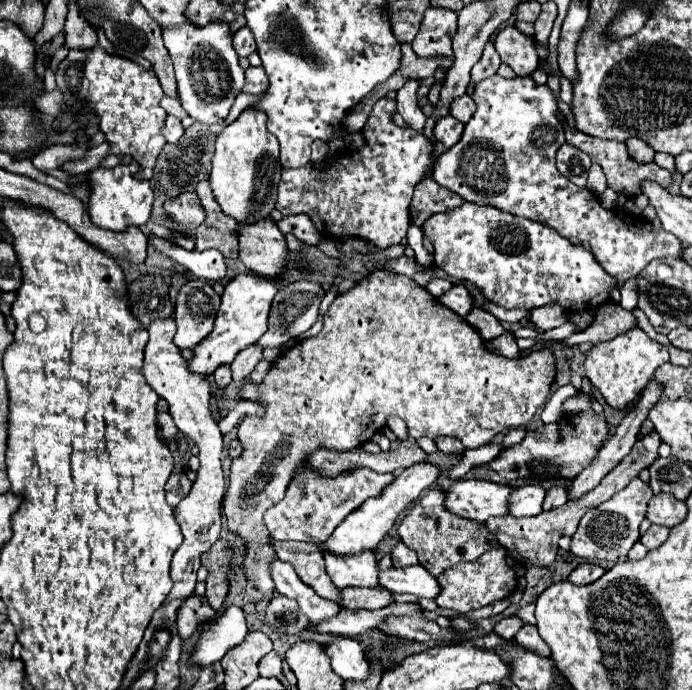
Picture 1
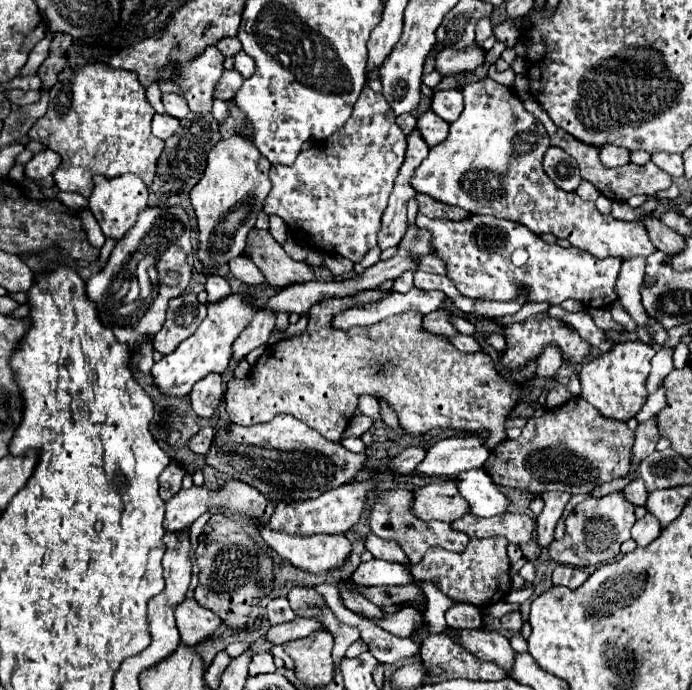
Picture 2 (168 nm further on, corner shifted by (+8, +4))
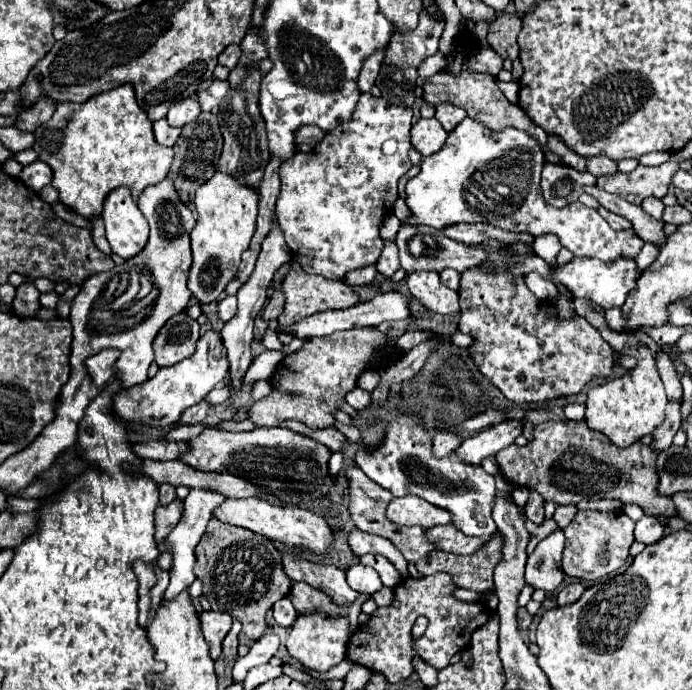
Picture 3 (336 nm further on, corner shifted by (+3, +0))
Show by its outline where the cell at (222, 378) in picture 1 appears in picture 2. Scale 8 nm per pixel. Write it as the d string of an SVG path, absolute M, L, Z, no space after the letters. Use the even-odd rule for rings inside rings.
M217 372L199 380L191 390L191 406L195 414L201 418L211 418L221 400L223 400L223 378Z

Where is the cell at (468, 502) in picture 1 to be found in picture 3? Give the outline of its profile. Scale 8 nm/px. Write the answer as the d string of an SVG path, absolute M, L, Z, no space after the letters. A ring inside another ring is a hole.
M418 496L394 498L386 508L386 518L392 520L394 524L404 524L404 526L410 524L422 528L450 524L448 512L444 512L442 508L434 508L434 504L428 504Z

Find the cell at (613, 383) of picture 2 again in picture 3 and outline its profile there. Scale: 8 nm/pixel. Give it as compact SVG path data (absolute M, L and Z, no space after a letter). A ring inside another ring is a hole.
M640 348L638 366L622 378L608 380L604 386L596 386L588 392L586 400L586 424L590 430L602 432L614 446L628 448L642 436L652 434L664 420L664 408L668 404L662 380L658 376L652 352Z

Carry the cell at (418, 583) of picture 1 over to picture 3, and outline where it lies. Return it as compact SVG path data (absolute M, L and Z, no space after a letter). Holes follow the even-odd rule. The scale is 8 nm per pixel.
M354 564L346 570L346 580L348 586L356 592L364 592L364 594L374 594L382 588L380 576L376 574L374 568L364 566L364 564Z

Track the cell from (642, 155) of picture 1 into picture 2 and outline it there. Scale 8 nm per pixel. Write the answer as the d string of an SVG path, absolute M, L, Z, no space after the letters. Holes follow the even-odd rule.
M605 144L601 148L601 160L607 168L629 164L629 156L631 156L631 152L627 148L621 148L621 146L615 146L615 144Z

